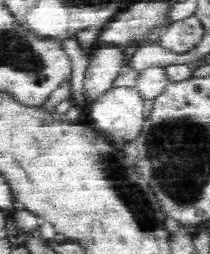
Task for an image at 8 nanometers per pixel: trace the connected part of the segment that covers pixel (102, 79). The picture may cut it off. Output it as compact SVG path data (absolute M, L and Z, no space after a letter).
M118 46L100 47L96 55L90 57L83 84L86 103L96 103L106 91L113 88L119 69L128 65L119 55Z

